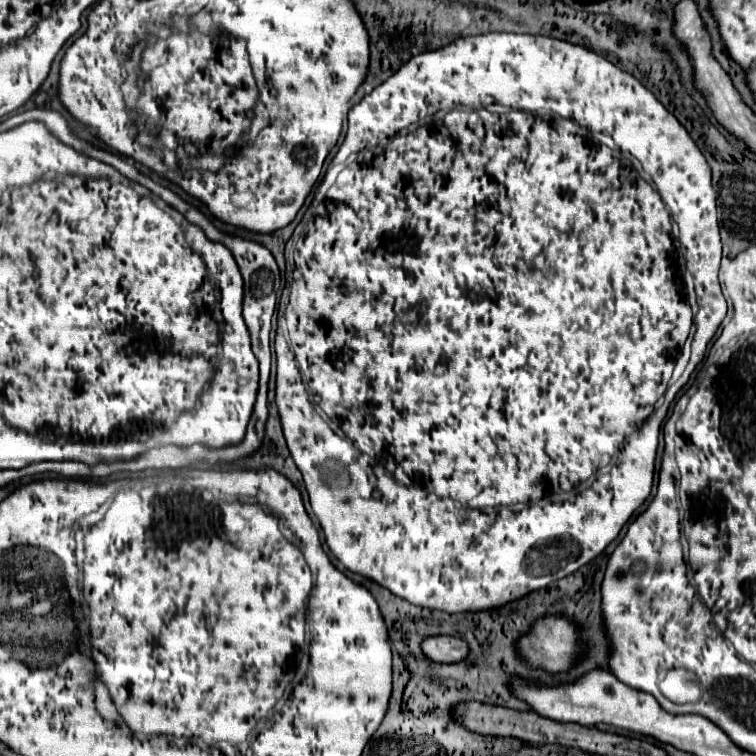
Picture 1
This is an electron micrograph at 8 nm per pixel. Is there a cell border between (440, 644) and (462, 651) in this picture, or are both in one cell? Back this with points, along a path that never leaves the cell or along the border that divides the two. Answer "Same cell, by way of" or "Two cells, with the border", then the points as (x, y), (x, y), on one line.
Same cell, by way of (460, 653)

